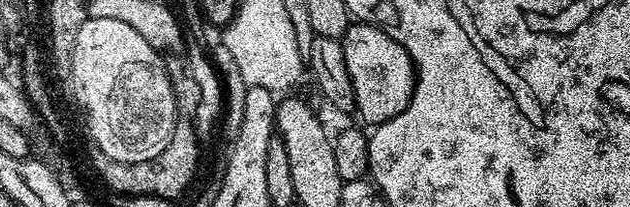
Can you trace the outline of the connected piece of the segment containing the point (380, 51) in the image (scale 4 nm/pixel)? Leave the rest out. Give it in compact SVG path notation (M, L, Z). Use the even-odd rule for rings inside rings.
M353 21L340 42L342 52L346 56L346 70L350 72L350 82L354 92L355 113L360 113L364 122L369 122L369 127L381 126L386 120L394 120L408 107L412 99L412 90L416 87L416 67L412 65L412 58L388 33L379 26L372 26L369 22Z

